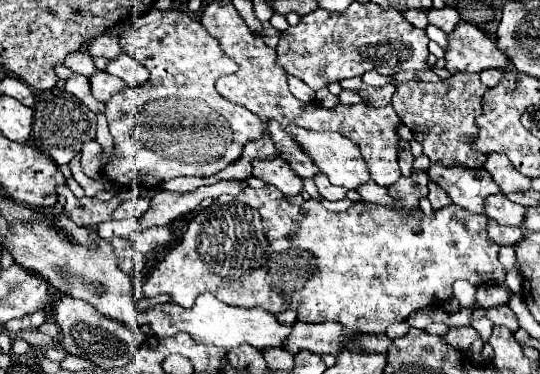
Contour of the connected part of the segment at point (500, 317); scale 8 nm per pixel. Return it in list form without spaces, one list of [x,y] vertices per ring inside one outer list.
[[[503,306],[503,308],[491,308],[491,310],[485,310],[483,316],[487,316],[493,324],[501,324],[505,328],[509,328],[511,332],[517,330],[517,318],[515,314],[511,312],[509,306]]]

